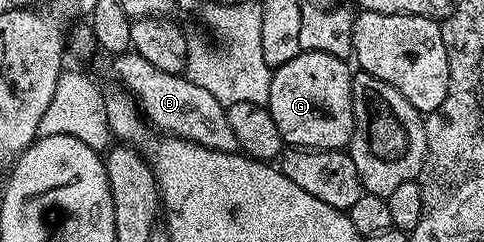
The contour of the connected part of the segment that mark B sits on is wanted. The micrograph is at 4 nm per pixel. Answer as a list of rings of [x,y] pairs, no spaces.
[[[132,51],[114,56],[112,61],[114,75],[126,85],[122,86],[137,102],[146,122],[154,130],[171,137],[181,137],[184,141],[194,141],[215,151],[238,152],[235,131],[231,131],[231,123],[227,123],[226,106],[221,105],[219,99],[204,87],[191,83],[180,73],[159,71],[159,67],[147,63],[147,59]]]

